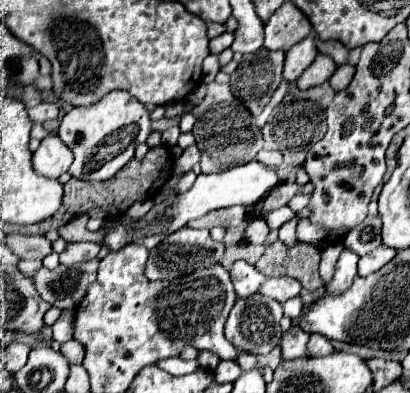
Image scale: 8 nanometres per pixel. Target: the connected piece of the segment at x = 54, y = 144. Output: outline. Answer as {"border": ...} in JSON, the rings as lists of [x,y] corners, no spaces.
{"border":[[[57,132],[47,134],[39,148],[33,154],[33,166],[41,176],[59,178],[63,172],[69,170],[73,162],[73,152],[57,138]]]}

